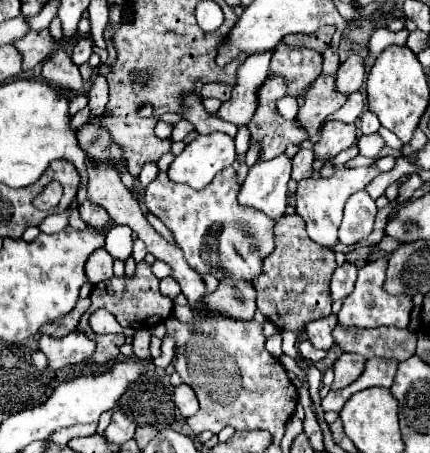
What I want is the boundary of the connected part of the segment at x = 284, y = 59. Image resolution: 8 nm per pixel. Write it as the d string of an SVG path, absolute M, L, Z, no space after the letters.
M278 43L272 51L270 71L286 77L288 95L296 97L304 87L308 87L322 71L322 55L314 49L292 47Z

